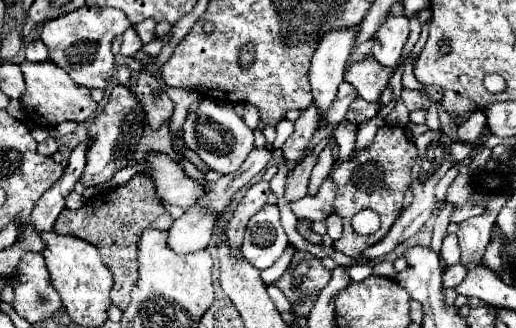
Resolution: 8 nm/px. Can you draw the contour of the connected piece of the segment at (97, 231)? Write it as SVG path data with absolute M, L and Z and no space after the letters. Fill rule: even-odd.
M137 175L129 180L126 186L109 190L102 194L103 199L96 199L86 203L84 207L72 211L64 209L56 223L54 233L58 235L72 235L82 241L90 241L98 247L104 265L114 275L114 289L112 289L112 303L124 311L130 303L130 291L138 279L138 239L144 229L170 229L172 217L164 211L158 203L156 191L151 179L146 175Z

